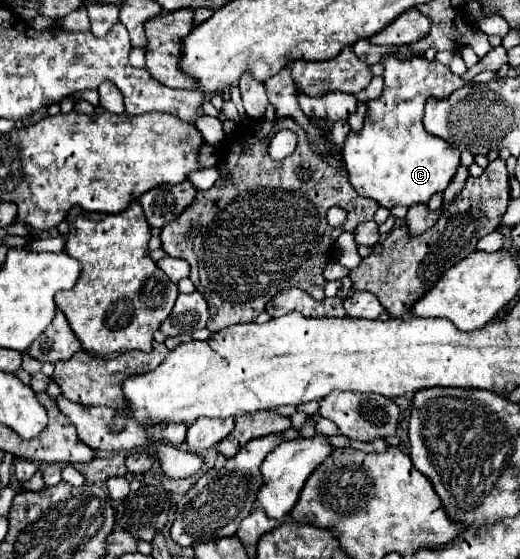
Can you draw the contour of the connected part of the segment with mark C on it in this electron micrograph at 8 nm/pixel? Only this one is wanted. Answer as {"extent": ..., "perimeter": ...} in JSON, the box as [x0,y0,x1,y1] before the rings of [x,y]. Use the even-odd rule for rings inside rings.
{"extent":[342,52,464,208],"perimeter":[[[388,52],[380,64],[384,66],[384,90],[380,98],[366,104],[368,110],[362,130],[350,132],[342,146],[348,182],[360,196],[374,198],[384,208],[428,202],[432,194],[442,192],[450,184],[460,166],[460,152],[424,130],[424,102],[428,98],[448,98],[464,86],[464,80],[448,66],[438,60],[430,62],[424,56],[398,60],[394,52]]]}

